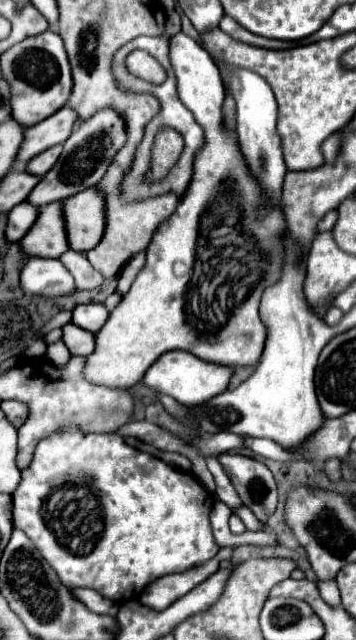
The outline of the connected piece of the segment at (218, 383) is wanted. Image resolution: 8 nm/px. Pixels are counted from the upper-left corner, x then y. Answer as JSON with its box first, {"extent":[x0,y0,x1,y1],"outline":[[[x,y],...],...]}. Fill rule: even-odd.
{"extent":[142,351,232,407],"outline":[[[166,351],[150,365],[142,383],[154,393],[170,395],[172,399],[176,399],[182,405],[196,407],[196,405],[202,405],[202,403],[210,401],[212,397],[220,395],[222,391],[226,391],[230,375],[232,375],[232,369],[226,369],[226,367],[214,365],[214,363],[206,363],[188,351]]]}

